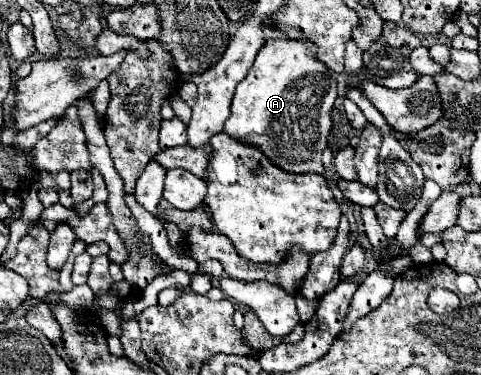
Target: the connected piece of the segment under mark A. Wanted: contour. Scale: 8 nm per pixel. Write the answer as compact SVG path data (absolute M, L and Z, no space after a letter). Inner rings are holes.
M267 40L265 46L259 50L255 64L251 66L249 74L239 82L233 104L231 104L231 116L225 122L225 132L231 138L237 138L243 144L257 144L259 150L277 166L281 166L287 172L315 172L323 174L321 155L328 146L331 135L331 108L337 98L337 80L333 72L315 56L317 44L311 40ZM291 132L319 132L319 136L299 136L294 138ZM319 138L319 142L301 142L301 140L313 140Z

